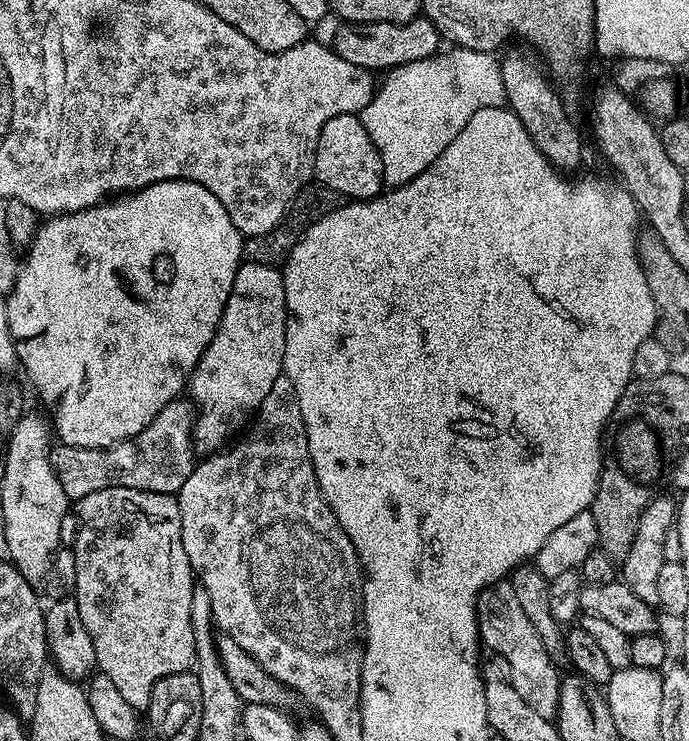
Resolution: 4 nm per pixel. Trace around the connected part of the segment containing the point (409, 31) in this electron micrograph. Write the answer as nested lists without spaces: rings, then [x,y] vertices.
[[[417,18],[405,24],[366,22],[365,24],[345,23],[340,27],[344,28],[336,32],[335,52],[346,58],[346,62],[369,70],[377,70],[376,68],[391,70],[403,64],[425,60],[437,55],[442,48],[440,31],[427,18]]]

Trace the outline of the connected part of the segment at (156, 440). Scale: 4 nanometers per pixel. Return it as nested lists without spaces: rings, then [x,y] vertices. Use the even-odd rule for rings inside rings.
[[[177,398],[158,410],[158,418],[146,426],[134,438],[118,442],[109,448],[79,448],[69,444],[53,447],[52,465],[56,471],[58,482],[62,482],[62,490],[66,490],[69,501],[75,502],[86,498],[86,494],[94,494],[94,490],[107,488],[133,488],[143,492],[179,493],[182,482],[190,478],[194,467],[194,445],[192,443],[192,425],[194,423],[194,405],[191,399]]]

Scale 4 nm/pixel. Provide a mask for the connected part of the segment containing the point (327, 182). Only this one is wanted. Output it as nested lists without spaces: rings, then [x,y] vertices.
[[[338,114],[338,118],[326,122],[318,138],[314,176],[325,188],[353,201],[372,200],[385,191],[382,158],[374,142],[370,142],[370,134],[366,134],[366,126],[362,126],[359,115]]]

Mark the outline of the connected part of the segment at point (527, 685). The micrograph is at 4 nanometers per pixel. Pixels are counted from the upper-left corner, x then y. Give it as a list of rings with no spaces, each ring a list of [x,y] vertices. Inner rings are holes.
[[[501,582],[483,588],[476,599],[476,625],[480,628],[480,638],[485,649],[493,648],[499,659],[506,662],[507,678],[525,700],[526,706],[538,710],[542,718],[555,721],[560,697],[561,673],[556,673],[553,653],[546,650],[534,622],[526,618],[526,610],[518,603],[511,583]]]

